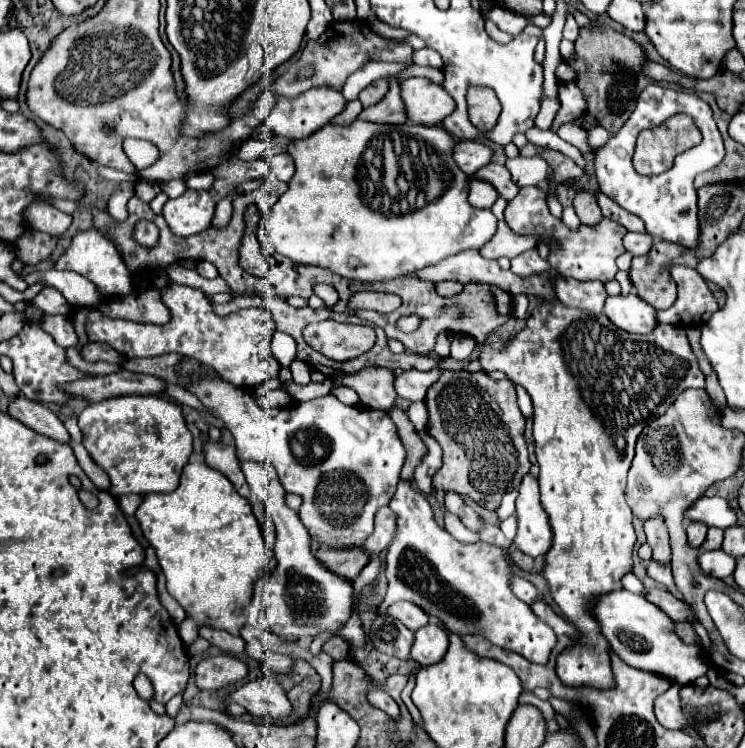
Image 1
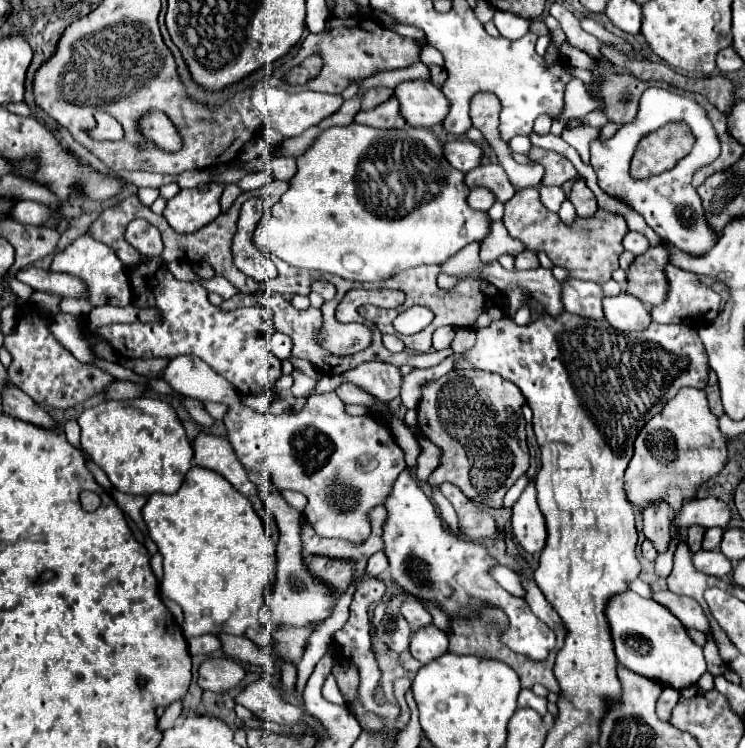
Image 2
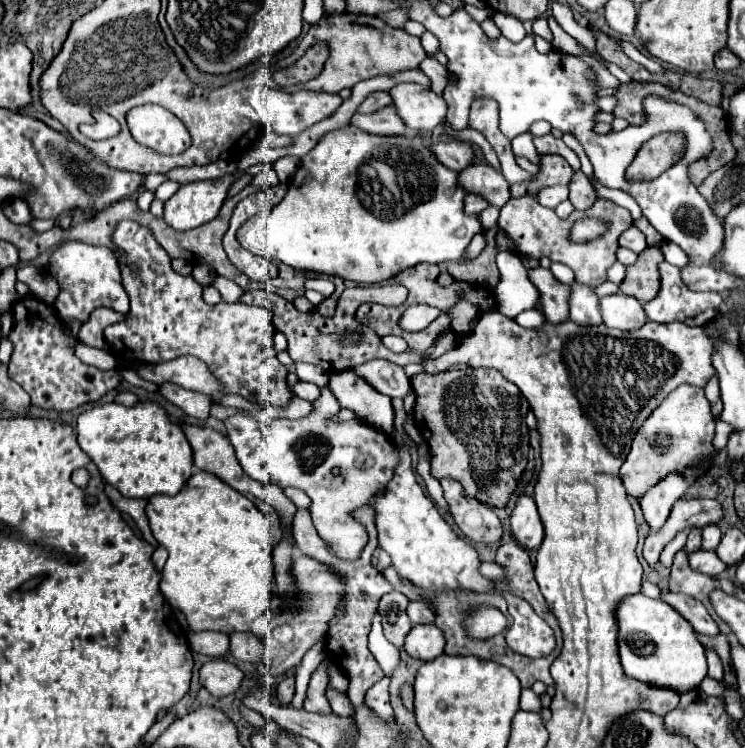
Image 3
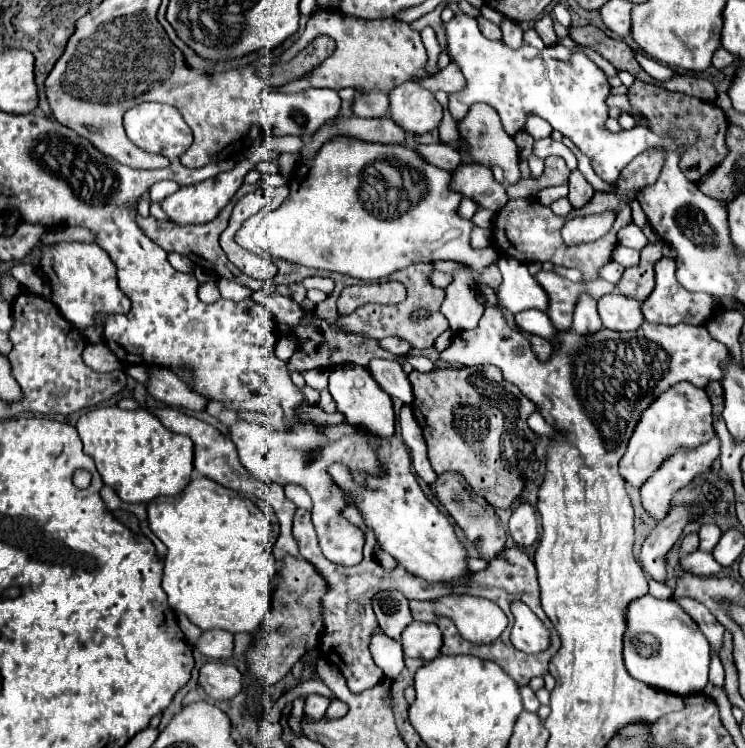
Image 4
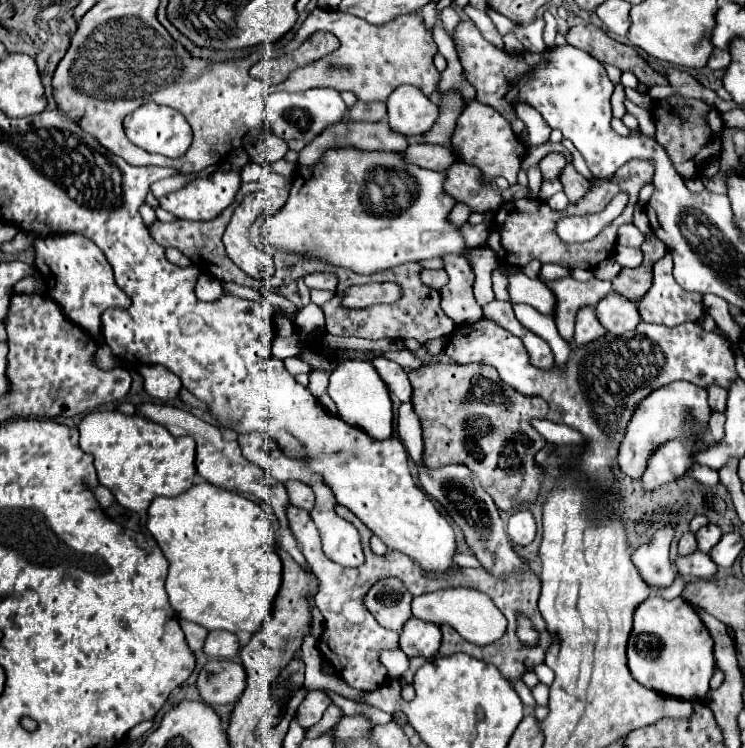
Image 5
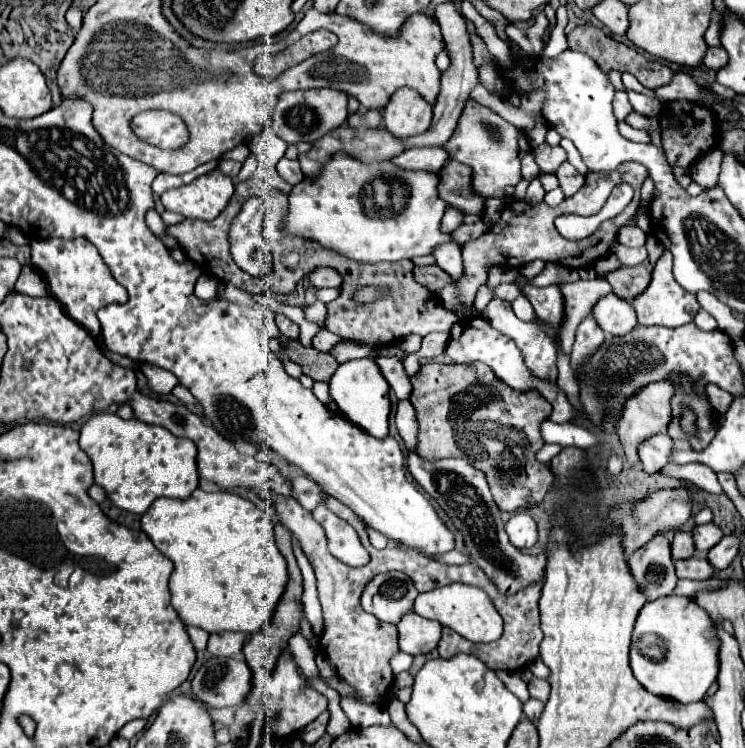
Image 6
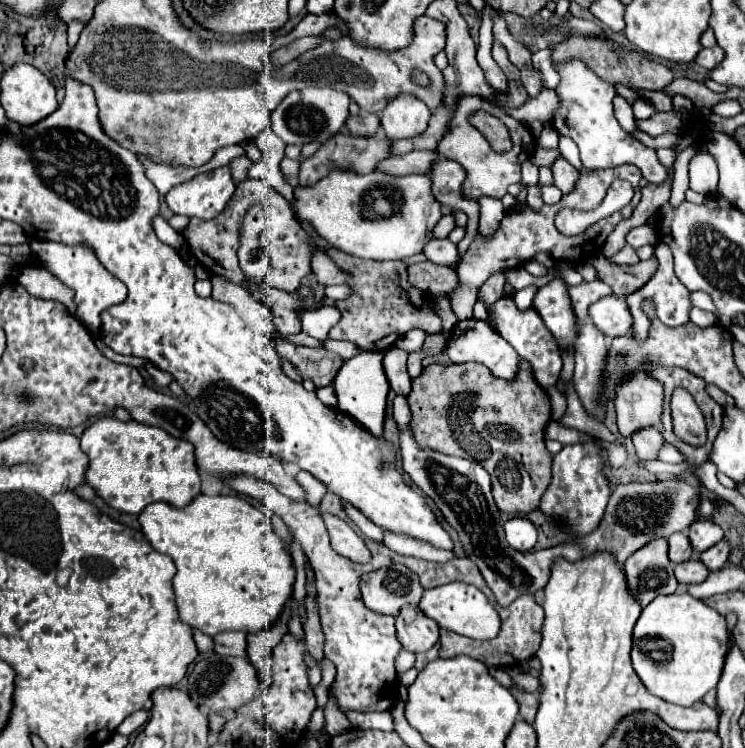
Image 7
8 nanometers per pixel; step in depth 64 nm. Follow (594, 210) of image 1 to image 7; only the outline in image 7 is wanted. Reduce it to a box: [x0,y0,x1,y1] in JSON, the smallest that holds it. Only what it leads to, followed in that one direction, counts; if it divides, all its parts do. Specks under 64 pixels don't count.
[552,156,578,194]

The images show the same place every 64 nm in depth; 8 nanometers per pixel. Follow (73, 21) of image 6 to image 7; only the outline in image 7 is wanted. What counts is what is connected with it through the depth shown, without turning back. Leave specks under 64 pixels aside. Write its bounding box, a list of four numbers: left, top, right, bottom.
[68,22,84,54]

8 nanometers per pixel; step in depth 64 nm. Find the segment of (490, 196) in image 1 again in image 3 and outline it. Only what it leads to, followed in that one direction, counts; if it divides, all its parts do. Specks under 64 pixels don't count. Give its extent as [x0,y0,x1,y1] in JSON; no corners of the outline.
[464,194,486,214]

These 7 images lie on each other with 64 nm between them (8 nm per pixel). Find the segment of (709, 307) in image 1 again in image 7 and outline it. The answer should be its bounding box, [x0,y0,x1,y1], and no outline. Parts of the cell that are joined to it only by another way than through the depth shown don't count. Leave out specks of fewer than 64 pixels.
[626,242,692,342]

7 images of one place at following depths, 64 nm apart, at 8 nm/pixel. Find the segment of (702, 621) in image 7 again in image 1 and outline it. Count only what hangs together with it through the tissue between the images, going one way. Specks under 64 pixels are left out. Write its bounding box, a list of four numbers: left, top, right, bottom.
[594,590,708,686]

